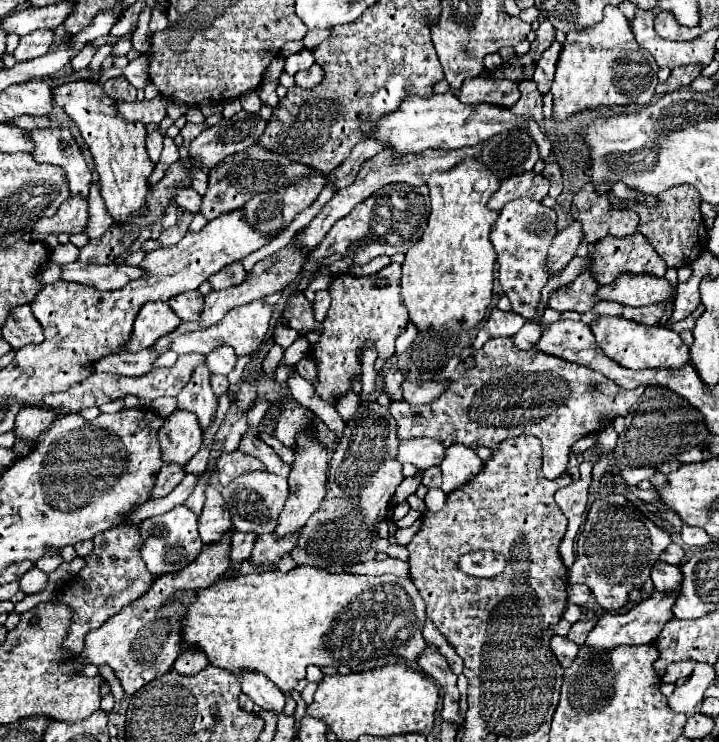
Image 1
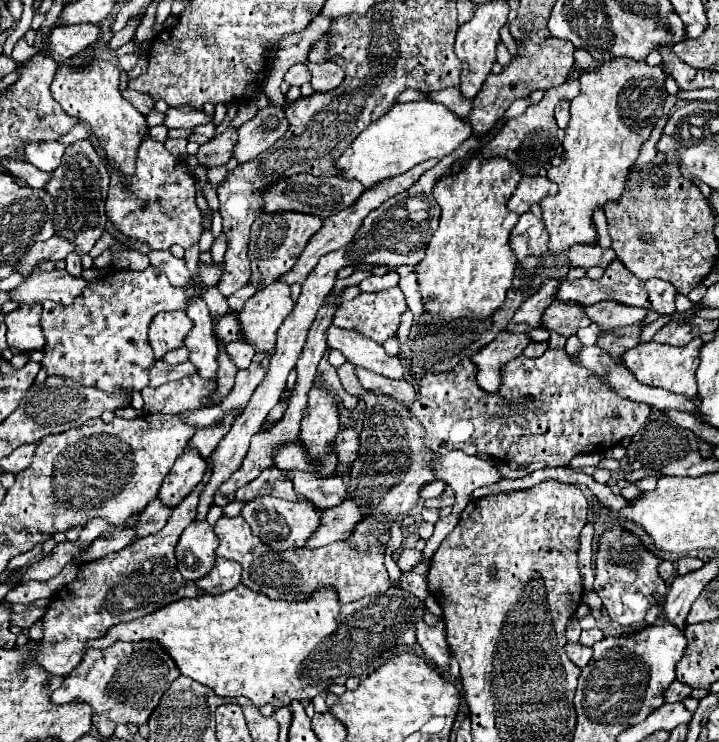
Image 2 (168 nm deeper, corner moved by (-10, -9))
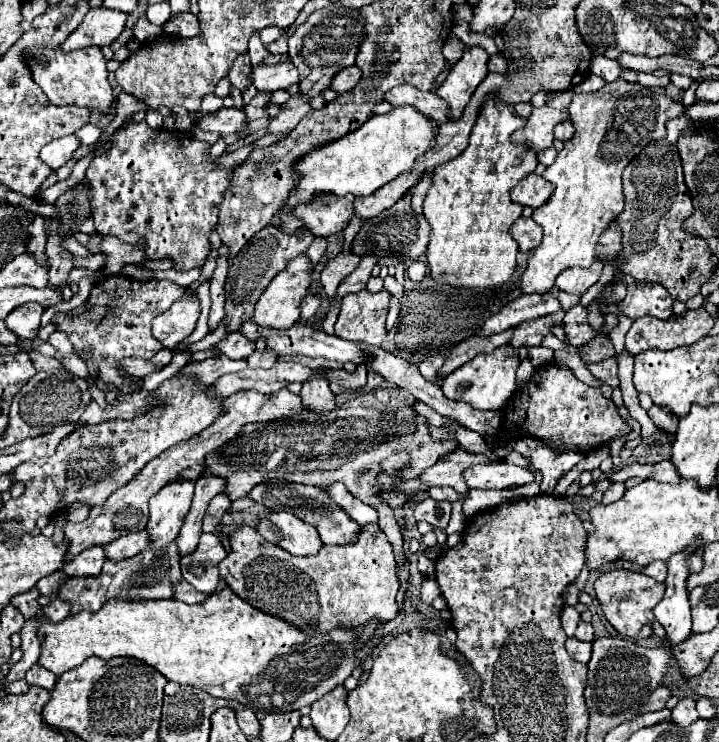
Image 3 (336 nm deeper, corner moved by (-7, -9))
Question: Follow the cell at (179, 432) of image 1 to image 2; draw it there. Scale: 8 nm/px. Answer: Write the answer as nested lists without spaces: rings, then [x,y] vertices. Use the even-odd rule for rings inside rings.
[[[186,448],[174,462],[174,468],[164,478],[162,488],[158,492],[158,500],[168,508],[178,506],[200,484],[204,472],[206,462],[202,462],[198,452]]]

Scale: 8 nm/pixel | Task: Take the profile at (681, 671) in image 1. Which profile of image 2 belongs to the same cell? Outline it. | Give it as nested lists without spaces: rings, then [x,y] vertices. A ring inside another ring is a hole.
[[[674,680],[672,686],[668,686],[668,690],[664,692],[664,696],[666,696],[666,702],[680,702],[680,700],[684,700],[686,696],[690,696],[690,692],[692,692],[690,686]]]

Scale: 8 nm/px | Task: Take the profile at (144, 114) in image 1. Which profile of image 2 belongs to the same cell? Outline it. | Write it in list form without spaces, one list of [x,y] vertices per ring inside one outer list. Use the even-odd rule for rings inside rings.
[[[182,106],[182,108],[170,108],[166,112],[166,128],[196,128],[196,126],[204,126],[210,124],[212,116],[208,116],[204,110],[196,110],[190,106]]]

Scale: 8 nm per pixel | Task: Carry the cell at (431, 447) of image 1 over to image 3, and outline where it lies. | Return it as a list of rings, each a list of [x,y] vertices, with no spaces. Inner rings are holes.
[[[487,462],[471,466],[463,472],[469,488],[515,488],[533,482],[533,474],[527,468],[519,468],[507,462]]]

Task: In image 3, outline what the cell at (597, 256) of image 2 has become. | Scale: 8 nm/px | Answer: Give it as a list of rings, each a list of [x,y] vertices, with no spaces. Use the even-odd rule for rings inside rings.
[[[595,260],[589,268],[579,268],[579,266],[571,266],[571,268],[565,268],[557,280],[555,280],[555,286],[565,290],[565,292],[575,292],[575,294],[583,294],[589,286],[593,286],[599,276],[601,276],[601,270],[603,270],[603,264],[599,260]]]

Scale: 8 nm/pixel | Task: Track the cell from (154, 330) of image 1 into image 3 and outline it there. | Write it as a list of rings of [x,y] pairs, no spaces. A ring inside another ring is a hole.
[[[183,296],[153,320],[153,336],[163,344],[163,348],[173,350],[195,330],[199,312],[201,308],[197,298]]]

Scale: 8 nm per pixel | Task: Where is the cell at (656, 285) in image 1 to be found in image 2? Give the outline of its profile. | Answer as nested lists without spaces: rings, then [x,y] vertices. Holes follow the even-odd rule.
[[[616,302],[592,304],[592,306],[586,306],[584,312],[594,324],[598,324],[598,328],[602,332],[636,324],[648,314],[648,310],[644,310],[644,308],[630,308],[630,306],[622,306]]]

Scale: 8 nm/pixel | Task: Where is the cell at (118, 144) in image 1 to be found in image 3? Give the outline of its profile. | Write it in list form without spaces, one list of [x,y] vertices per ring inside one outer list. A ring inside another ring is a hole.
[[[35,48],[35,52],[27,58],[31,62],[31,72],[35,82],[43,88],[51,104],[55,106],[85,106],[89,110],[99,110],[101,114],[109,114],[113,106],[113,88],[109,84],[107,60],[101,54],[101,48],[81,48],[75,52],[63,52],[61,48]]]

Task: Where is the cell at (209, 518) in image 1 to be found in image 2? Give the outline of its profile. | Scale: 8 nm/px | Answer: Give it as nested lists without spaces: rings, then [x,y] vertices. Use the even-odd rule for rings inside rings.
[[[222,516],[214,526],[214,532],[220,540],[216,556],[236,560],[242,566],[242,584],[254,592],[268,596],[270,600],[308,600],[318,588],[330,586],[338,592],[338,600],[342,604],[348,604],[368,596],[370,592],[386,592],[390,588],[390,578],[384,566],[386,542],[390,540],[390,526],[392,522],[386,522],[386,532],[378,536],[376,544],[366,552],[350,548],[348,542],[334,542],[322,548],[294,548],[278,554],[270,546],[262,544],[258,536],[252,534],[250,526],[242,516]]]

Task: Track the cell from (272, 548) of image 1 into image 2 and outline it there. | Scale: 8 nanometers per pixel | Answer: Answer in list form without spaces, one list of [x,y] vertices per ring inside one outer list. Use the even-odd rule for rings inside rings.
[[[344,500],[338,508],[330,508],[322,512],[324,514],[322,514],[320,528],[312,534],[310,542],[306,544],[308,548],[318,548],[336,540],[346,540],[346,536],[354,532],[354,524],[350,524],[350,518],[352,522],[362,520],[362,512],[352,504],[352,500]]]

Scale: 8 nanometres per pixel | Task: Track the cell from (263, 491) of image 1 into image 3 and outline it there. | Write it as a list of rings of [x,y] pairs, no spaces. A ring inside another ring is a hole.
[[[269,512],[257,520],[255,530],[271,544],[291,552],[293,556],[307,556],[319,552],[323,542],[317,530],[305,520],[293,516],[291,512]]]

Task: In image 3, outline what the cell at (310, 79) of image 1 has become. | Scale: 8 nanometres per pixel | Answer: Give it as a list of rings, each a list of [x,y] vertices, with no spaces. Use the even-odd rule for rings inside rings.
[[[357,66],[343,68],[339,74],[335,74],[335,76],[331,78],[329,88],[335,90],[335,92],[347,92],[347,90],[351,90],[351,88],[357,84],[359,76],[361,76],[361,72],[359,72]]]

